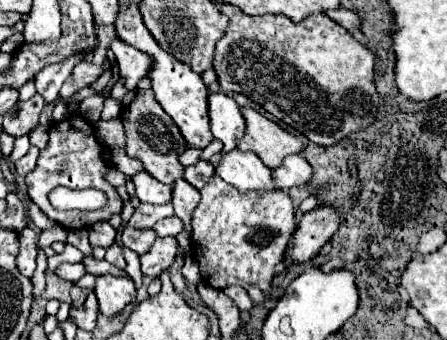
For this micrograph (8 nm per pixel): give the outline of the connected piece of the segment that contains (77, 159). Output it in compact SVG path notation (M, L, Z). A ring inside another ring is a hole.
M77 114L77 116L65 118L63 122L53 124L53 128L49 130L49 146L45 150L41 150L35 170L25 176L25 184L29 188L31 200L41 208L41 212L49 220L57 222L59 226L63 226L67 230L81 230L81 228L87 228L91 222L109 220L111 214L121 212L121 198L119 198L117 190L103 178L105 168L107 168L107 162L105 162L105 150L103 150L103 146L97 142L91 124L81 114ZM57 186L65 186L65 188L71 188L71 190L97 188L97 190L105 192L107 204L101 210L93 210L93 212L67 210L63 214L57 214L57 210L49 202L49 192L53 188L57 188Z

